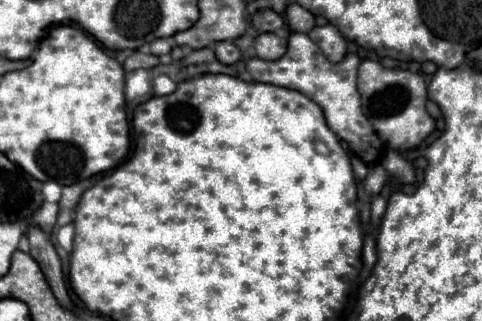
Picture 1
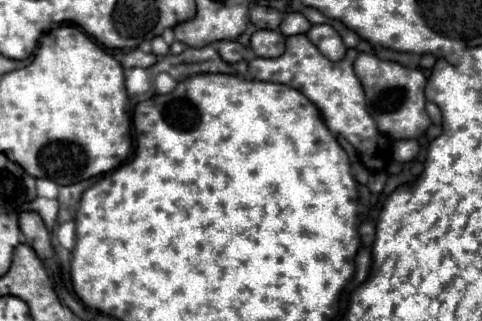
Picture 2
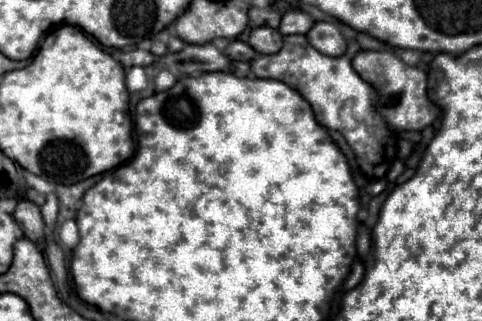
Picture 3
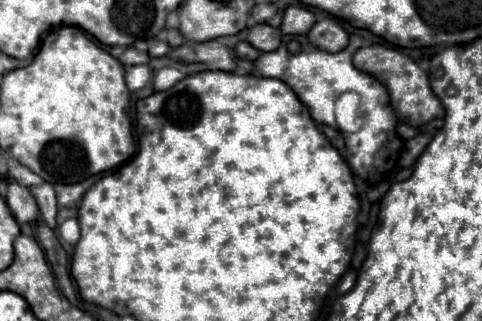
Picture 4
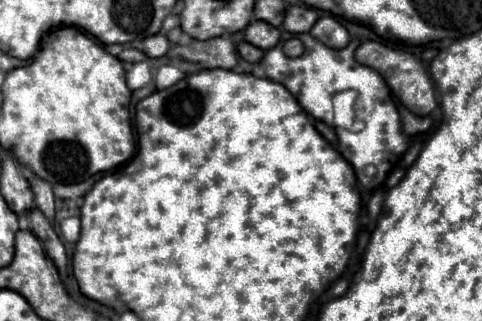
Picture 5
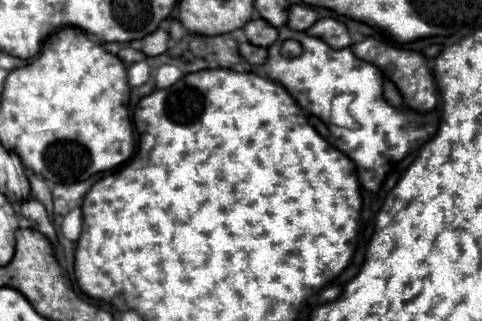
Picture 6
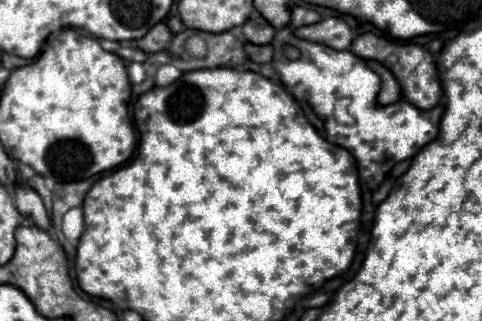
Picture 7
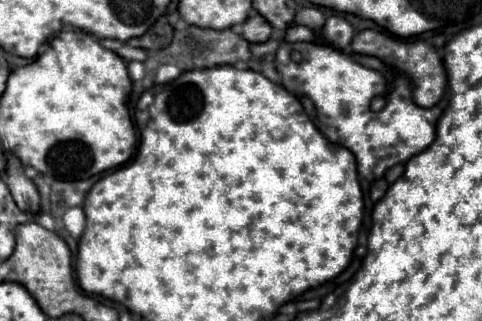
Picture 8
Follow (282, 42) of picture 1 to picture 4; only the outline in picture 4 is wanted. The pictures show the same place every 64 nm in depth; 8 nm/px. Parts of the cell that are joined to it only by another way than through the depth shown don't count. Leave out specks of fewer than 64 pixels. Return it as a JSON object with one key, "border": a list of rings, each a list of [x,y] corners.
{"border":[[[256,24],[248,30],[248,42],[260,52],[274,52],[282,42],[282,34],[268,24]]]}

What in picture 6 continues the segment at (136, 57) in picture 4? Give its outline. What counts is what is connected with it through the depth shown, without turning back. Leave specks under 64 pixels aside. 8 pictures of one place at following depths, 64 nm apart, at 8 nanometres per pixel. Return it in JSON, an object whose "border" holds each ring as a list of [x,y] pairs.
{"border":[[[122,48],[120,52],[118,52],[118,58],[120,60],[124,60],[126,64],[132,64],[132,62],[140,62],[140,60],[144,60],[146,56],[144,56],[144,52],[140,52],[140,50],[134,50],[134,48]]]}

